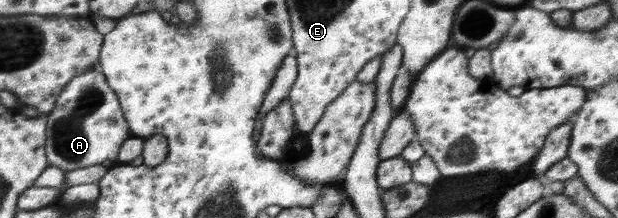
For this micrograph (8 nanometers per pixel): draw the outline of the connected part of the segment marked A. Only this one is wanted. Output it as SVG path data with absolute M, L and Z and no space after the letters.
M97 68L77 74L58 95L55 107L46 116L46 158L64 172L99 166L106 159L115 162L121 146L131 138L117 94L109 87L105 74Z

